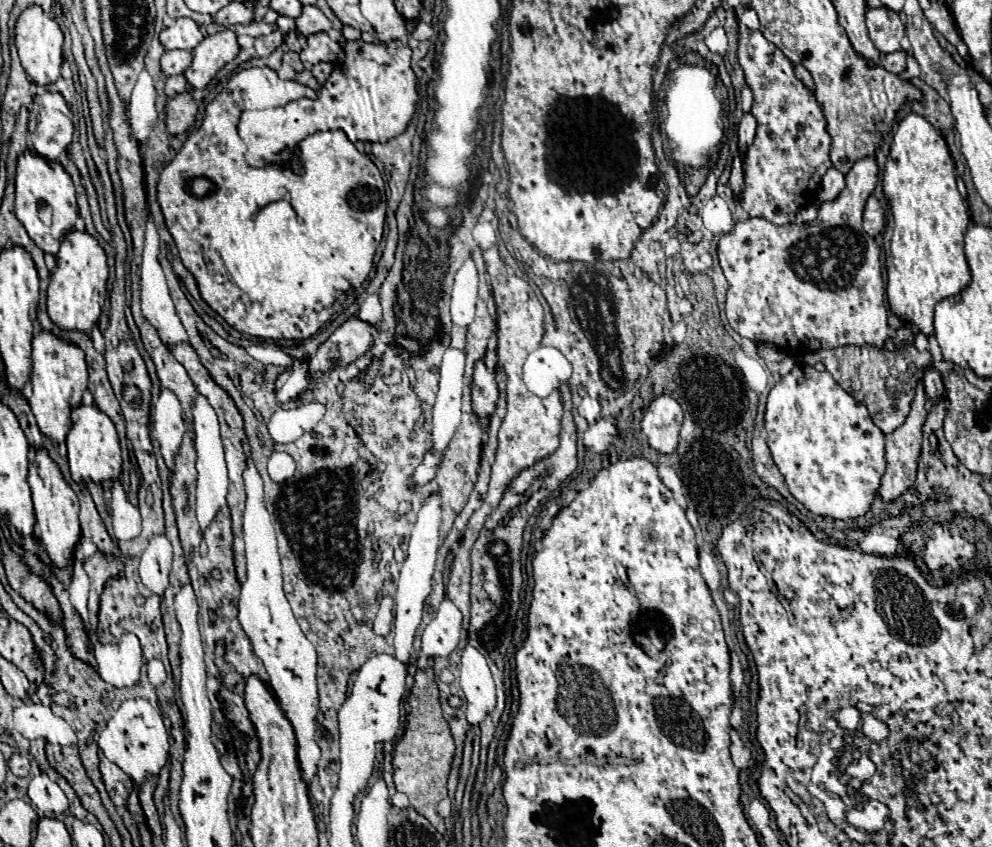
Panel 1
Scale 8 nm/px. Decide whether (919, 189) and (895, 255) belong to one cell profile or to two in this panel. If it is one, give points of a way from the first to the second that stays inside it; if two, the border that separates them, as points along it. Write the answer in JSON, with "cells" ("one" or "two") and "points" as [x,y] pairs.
{"cells":"one","points":[[904,203],[896,239]]}

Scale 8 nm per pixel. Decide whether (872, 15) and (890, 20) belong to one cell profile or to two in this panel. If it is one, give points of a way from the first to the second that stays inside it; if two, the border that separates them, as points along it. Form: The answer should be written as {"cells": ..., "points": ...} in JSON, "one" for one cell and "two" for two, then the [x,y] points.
{"cells":"one","points":[[881,19]]}

